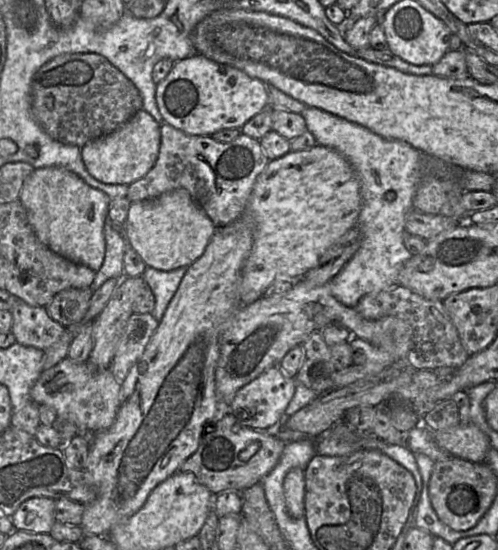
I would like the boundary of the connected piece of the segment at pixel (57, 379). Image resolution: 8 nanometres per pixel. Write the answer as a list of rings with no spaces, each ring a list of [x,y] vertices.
[[[68,357],[50,369],[43,370],[30,390],[30,398],[39,405],[52,407],[59,421],[69,421],[78,428],[78,433],[96,433],[109,428],[115,421],[120,406],[119,383],[109,368],[98,369],[87,362],[75,362]]]

